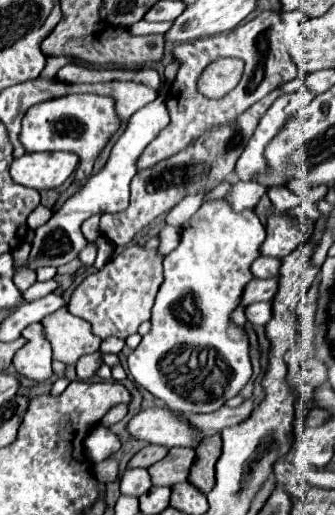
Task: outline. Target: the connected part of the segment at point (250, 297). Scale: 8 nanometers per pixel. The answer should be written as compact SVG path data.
M278 275L270 279L252 279L242 295L242 305L248 307L256 301L270 301L278 291Z

